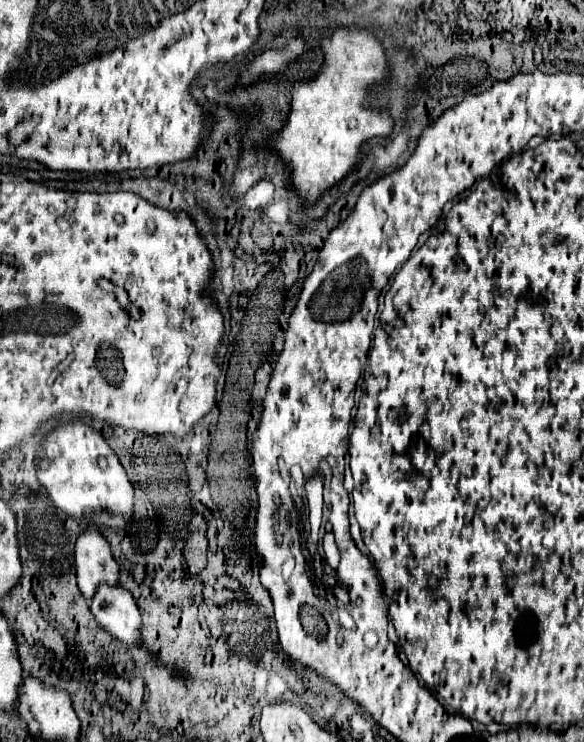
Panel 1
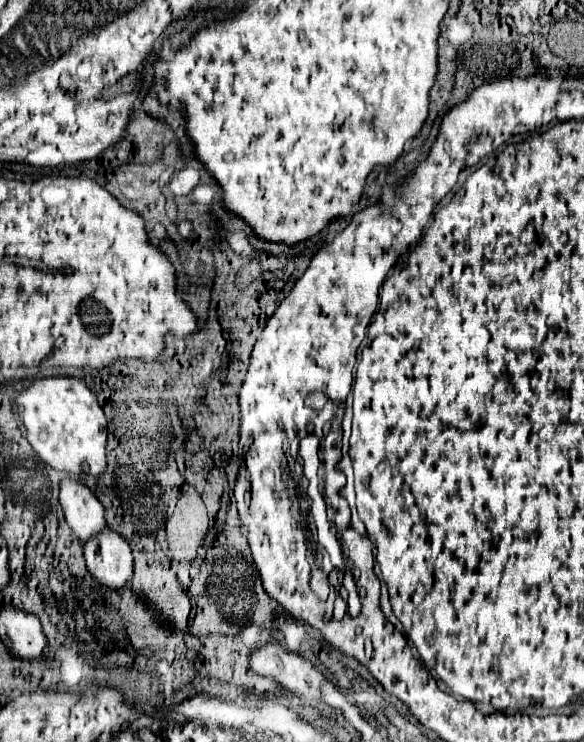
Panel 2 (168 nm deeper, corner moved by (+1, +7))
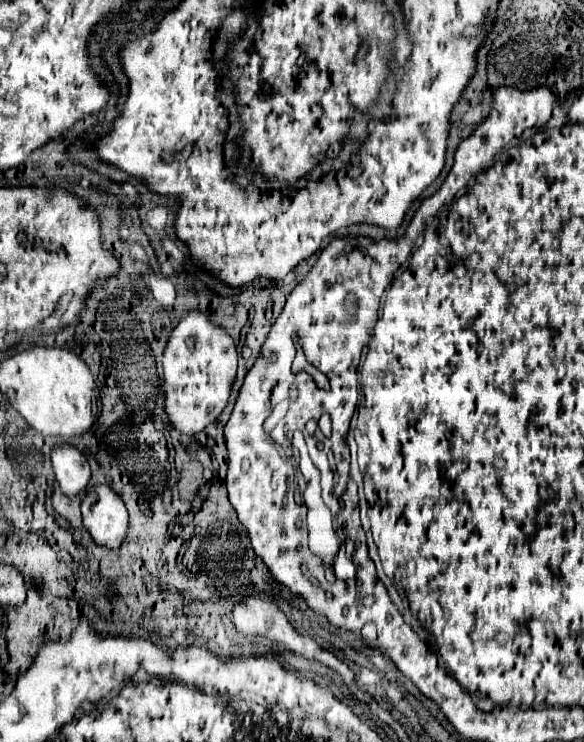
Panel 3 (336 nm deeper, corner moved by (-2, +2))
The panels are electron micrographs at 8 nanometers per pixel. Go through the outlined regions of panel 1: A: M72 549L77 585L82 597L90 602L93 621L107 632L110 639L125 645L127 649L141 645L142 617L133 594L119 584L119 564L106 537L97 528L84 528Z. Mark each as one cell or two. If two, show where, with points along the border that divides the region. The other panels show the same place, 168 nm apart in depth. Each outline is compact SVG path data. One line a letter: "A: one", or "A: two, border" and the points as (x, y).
A: two, border (118, 584), (102, 584), (95, 591), (90, 602)

